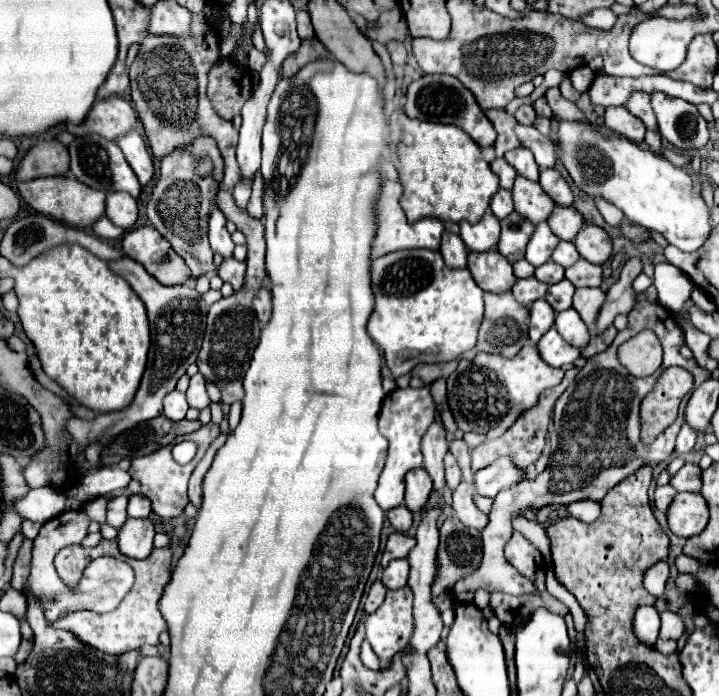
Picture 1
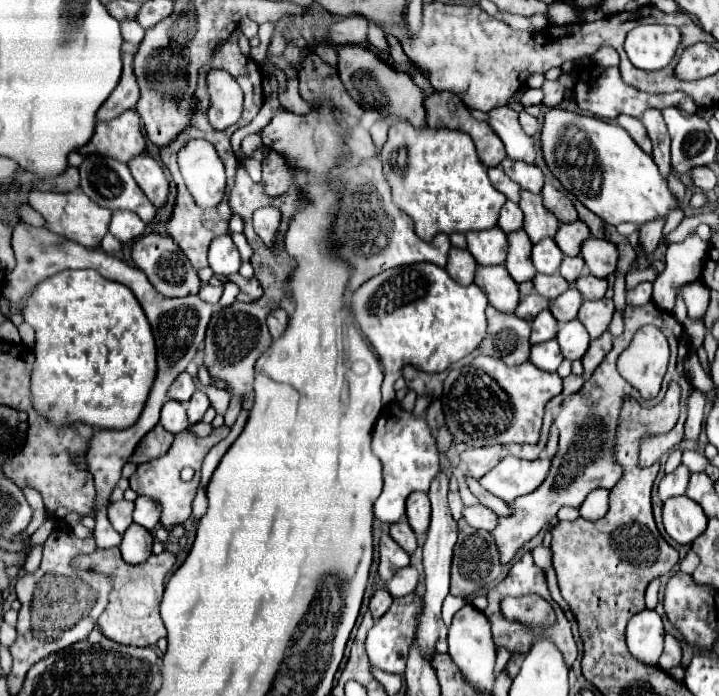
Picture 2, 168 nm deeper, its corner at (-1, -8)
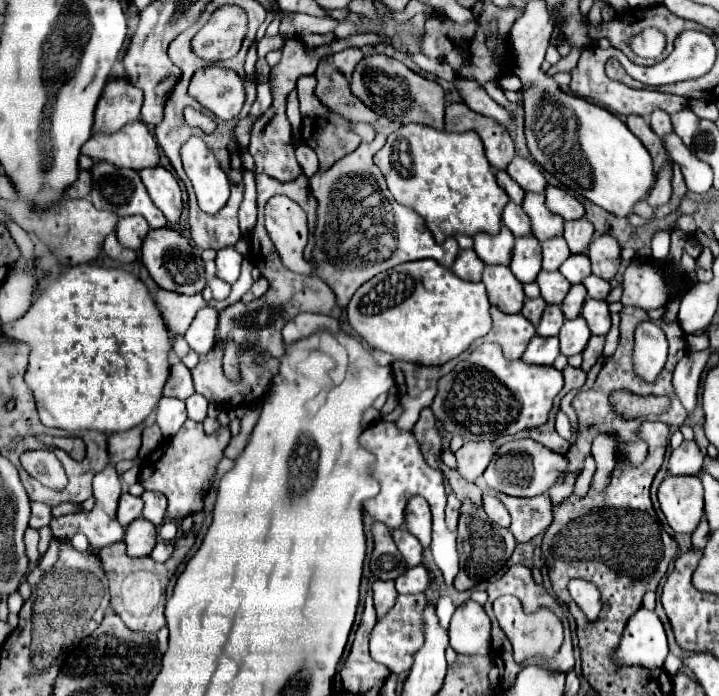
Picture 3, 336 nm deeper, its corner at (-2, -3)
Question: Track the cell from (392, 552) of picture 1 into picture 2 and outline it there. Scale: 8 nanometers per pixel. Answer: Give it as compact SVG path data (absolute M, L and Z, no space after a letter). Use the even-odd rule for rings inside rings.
M383 531L383 535L381 535L379 553L381 553L379 577L381 577L385 583L389 581L389 577L393 577L393 573L397 573L397 569L409 565L409 555L389 537L387 531Z

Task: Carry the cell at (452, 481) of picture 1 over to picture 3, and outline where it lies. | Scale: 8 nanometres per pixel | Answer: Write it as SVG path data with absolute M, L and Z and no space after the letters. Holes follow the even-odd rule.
M450 492L448 494L448 504L446 504L446 526L450 530L456 530L458 518L460 518L460 500L456 498L454 492Z

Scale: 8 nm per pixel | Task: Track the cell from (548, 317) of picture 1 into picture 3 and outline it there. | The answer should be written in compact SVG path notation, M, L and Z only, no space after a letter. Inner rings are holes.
M546 306L540 324L536 326L538 336L556 336L564 324L564 316L560 306Z

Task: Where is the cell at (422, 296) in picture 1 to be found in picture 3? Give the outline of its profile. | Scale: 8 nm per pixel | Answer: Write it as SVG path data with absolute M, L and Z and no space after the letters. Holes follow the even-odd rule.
M436 260L398 264L362 284L346 306L350 326L370 348L388 352L394 360L422 366L442 366L460 356L492 328L490 302L482 282L460 280Z

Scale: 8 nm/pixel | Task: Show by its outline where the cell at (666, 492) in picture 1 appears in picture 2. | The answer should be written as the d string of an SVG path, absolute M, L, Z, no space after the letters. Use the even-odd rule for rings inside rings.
M679 465L673 473L663 475L663 479L659 483L659 497L661 497L661 501L665 501L669 497L685 495L689 477L691 477L691 471L685 465Z

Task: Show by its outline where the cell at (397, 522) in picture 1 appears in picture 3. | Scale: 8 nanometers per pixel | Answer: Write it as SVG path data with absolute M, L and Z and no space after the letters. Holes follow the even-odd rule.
M406 528L394 530L392 536L394 536L394 542L396 542L398 550L400 550L402 556L406 558L408 568L420 564L420 558L422 558L422 544L420 544L414 536L410 536L410 532L408 532Z

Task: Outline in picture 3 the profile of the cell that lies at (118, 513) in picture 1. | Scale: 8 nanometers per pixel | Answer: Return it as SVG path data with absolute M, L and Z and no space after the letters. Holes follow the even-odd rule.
M122 494L120 502L118 502L118 522L126 528L132 520L140 518L142 514L142 500L132 496L132 494Z

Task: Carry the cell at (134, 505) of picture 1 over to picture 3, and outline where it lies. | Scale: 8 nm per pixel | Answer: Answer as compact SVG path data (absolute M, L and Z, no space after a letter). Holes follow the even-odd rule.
M144 492L142 500L144 500L142 518L160 526L164 520L164 514L166 514L166 496L158 494L158 492Z

